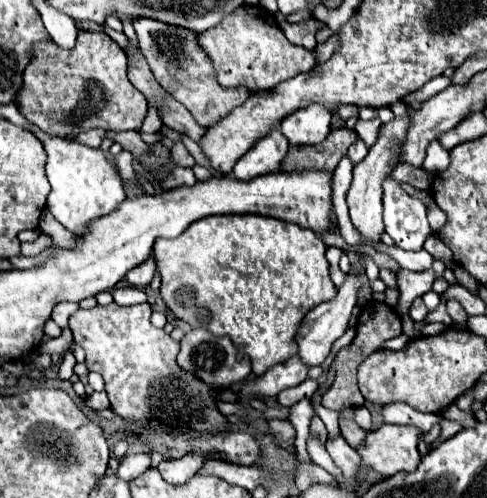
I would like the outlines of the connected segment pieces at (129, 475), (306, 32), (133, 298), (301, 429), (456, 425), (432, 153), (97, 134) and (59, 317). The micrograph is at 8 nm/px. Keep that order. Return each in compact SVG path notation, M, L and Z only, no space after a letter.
M128 454L122 458L120 462L120 468L118 468L118 476L124 478L124 480L134 480L138 474L146 472L150 468L152 460L150 460L150 454Z
M310 18L310 20L306 20L306 22L300 22L300 24L282 24L280 26L282 28L282 32L284 32L284 36L292 42L292 44L296 44L296 46L302 46L302 48L306 48L306 50L314 50L316 48L316 38L314 38L314 34L316 34L316 20L314 18Z
M116 288L112 290L114 302L120 306L134 306L140 302L146 302L146 294L138 288Z
M308 398L290 406L290 418L288 420L296 430L296 454L300 460L310 460L310 456L306 452L306 440L308 440L308 432L310 432L308 428L310 428L312 414L314 414L314 408L312 408Z
M442 420L440 426L442 426L442 436L438 438L438 442L448 440L448 438L452 438L454 434L458 434L462 430L462 424L460 422L452 422L452 420Z
M434 140L430 146L428 146L428 152L426 152L426 160L424 160L424 170L430 172L430 174L440 174L442 170L446 170L448 166L448 152L442 150L440 142Z
M100 128L91 129L87 132L79 134L76 138L72 138L75 142L80 142L81 144L86 144L87 146L98 148L102 139L105 136L105 130Z
M61 302L54 307L51 318L59 325L59 327L64 329L68 326L69 317L78 309L78 303Z

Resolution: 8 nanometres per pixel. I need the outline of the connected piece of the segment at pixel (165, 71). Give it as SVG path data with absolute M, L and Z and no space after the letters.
M136 18L132 24L138 34L140 50L144 58L148 60L148 66L154 78L166 92L170 92L178 102L182 102L190 110L190 114L200 126L204 128L214 126L214 122L222 120L226 114L230 114L230 110L234 110L236 106L240 106L242 102L246 102L246 98L254 94L246 86L224 88L218 84L216 68L212 60L208 58L208 54L202 50L198 42L198 34L194 30L186 30L182 26L164 24L150 18L148 20Z

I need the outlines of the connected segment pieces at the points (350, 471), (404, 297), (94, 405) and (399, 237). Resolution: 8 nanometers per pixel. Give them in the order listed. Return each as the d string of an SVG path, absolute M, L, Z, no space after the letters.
M342 436L336 438L334 442L328 442L326 448L328 448L328 454L332 456L334 464L342 470L344 482L356 482L358 472L362 470L360 454L354 448L350 448Z
M402 269L397 274L397 286L400 290L400 300L396 306L398 314L408 314L410 304L414 298L426 294L432 284L434 284L434 272L426 270L426 272L412 272L410 270Z
M94 392L92 396L86 396L84 402L92 410L106 410L106 408L110 408L110 402L108 402L106 392Z
M386 178L384 184L384 224L386 234L402 250L422 250L432 228L426 220L426 204L414 196L404 194L400 184Z

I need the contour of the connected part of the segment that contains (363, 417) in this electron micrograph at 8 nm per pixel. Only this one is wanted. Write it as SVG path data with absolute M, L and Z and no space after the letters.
M360 406L360 408L354 408L354 422L356 422L360 428L364 428L364 430L370 430L370 426L372 426L372 420L370 420L370 412L368 412L368 408L364 408L364 406Z

